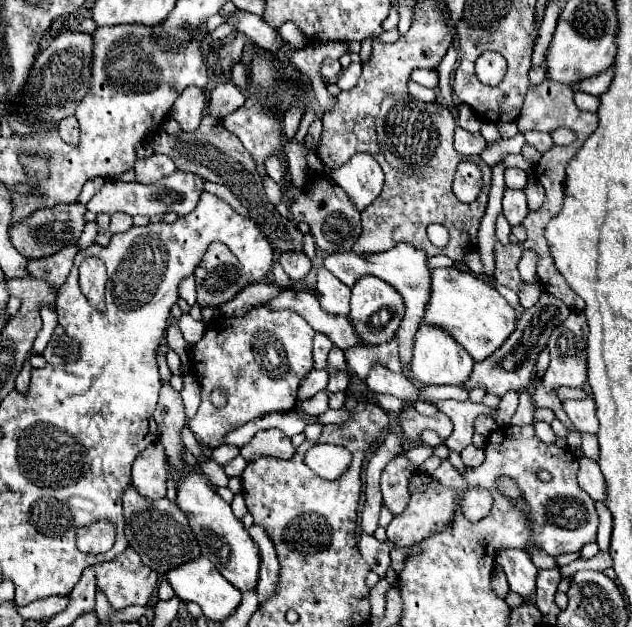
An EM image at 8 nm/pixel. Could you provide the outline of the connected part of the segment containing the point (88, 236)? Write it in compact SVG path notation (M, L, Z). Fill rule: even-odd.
M87 223L85 225L85 231L83 231L83 235L79 237L79 241L77 241L77 247L79 247L79 251L83 251L83 249L87 249L89 245L93 245L93 241L95 241L95 237L97 237L97 225L95 223Z

